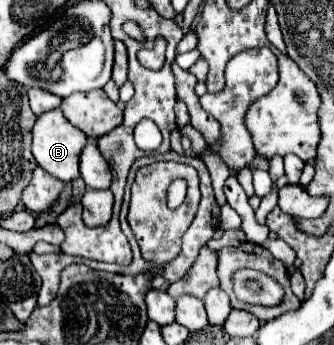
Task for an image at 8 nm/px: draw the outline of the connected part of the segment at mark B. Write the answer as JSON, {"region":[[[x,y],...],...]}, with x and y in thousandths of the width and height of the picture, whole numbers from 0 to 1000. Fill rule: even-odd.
{"region":[[[159,316],[159,322],[141,322],[135,333],[123,333],[99,368],[93,438],[99,438],[111,478],[129,484],[159,513],[183,519],[189,530],[225,525],[237,513],[237,449],[254,420],[260,420],[260,391],[243,374],[219,368],[177,316]]]}

